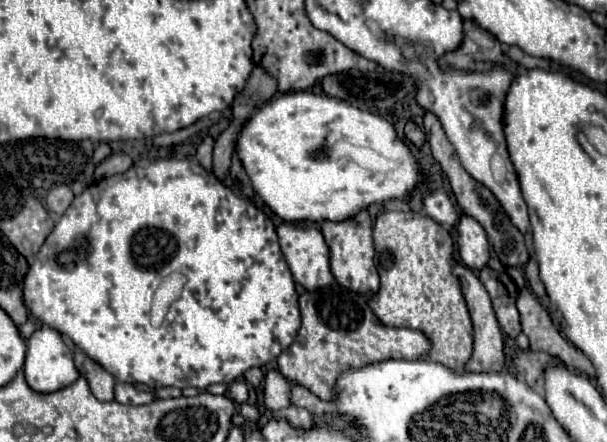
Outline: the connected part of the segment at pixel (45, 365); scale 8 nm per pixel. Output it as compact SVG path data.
M47 324L39 326L27 342L27 356L25 356L23 372L25 372L27 384L35 392L55 392L59 388L65 388L65 386L73 384L79 378L79 370L75 368L71 348L65 344L63 336Z

